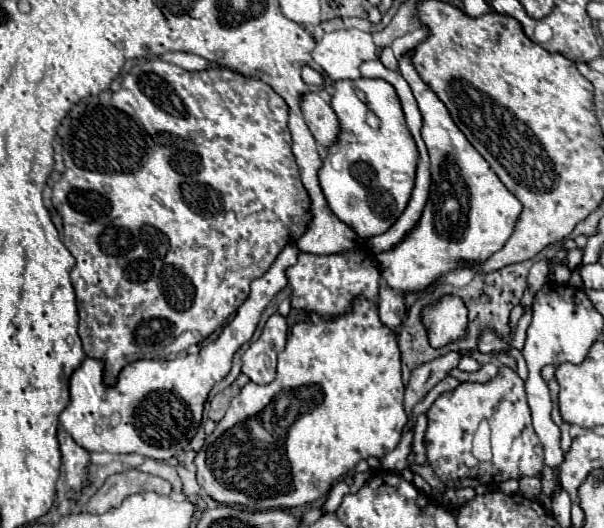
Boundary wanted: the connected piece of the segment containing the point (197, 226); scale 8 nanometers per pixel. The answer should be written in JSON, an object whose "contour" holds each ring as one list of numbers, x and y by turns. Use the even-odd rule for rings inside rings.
{"contour":[[147,60,143,64,137,64,133,66,125,76,123,76,123,82,121,82,121,88,117,92,113,92,109,98,97,98,93,102,87,102,87,104,81,104,77,108,73,108,73,112,65,118,59,134,63,138,63,160,65,160,65,172,61,176,61,180,53,186,53,206,55,210,61,214,63,218,63,244,69,248,69,252,73,254,75,258,75,268,71,272,71,282,73,282,73,288,75,288,75,294,77,294,77,300,79,300,79,336,83,340,83,350,87,356,91,358,103,358,105,360,105,380,115,380,121,372,123,366,127,366,131,360,141,360,141,358,159,358,159,356,167,356,167,354,177,354,177,352,183,352,187,350,191,344,199,344,203,342,209,334,213,334,217,328,221,328,227,318,231,314,237,312,237,308,247,300,249,296,249,286,255,278,263,276,267,272,267,268,275,262,277,254,291,242,297,242,305,232,307,232,307,226,311,224,311,200,309,200,309,194,307,190,303,188,301,184,301,178,299,178,299,170,297,170,297,162,295,162,295,156,291,152,291,134,289,134,289,128,287,128,287,118,289,118,289,108,285,104,285,100,271,88,267,86,265,82,257,80,257,78,247,78,235,70,229,70,229,68,209,68,209,70,203,70,203,72,189,72,189,70,183,70,175,64,169,64,169,62,163,62,163,60],[119,232,125,232,129,238,125,238,125,246,123,240,119,238],[95,302,103,302,101,304,101,310,97,310],[117,304,121,304,121,310,123,310,123,316,119,318,117,314]]}

